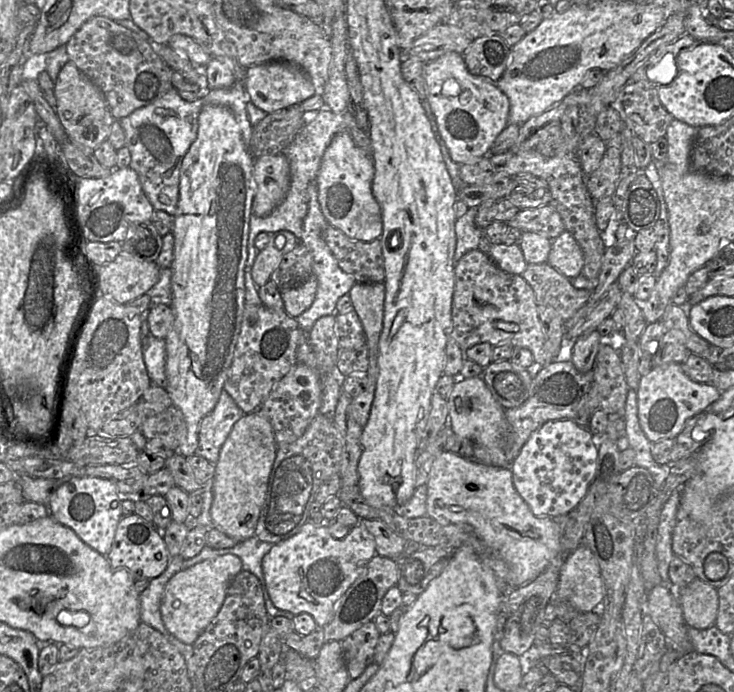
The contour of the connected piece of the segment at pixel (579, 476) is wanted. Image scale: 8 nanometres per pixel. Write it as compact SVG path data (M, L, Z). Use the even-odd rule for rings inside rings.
M568 419L547 421L530 435L512 461L514 487L535 516L568 514L587 494L596 474L597 457L589 428Z

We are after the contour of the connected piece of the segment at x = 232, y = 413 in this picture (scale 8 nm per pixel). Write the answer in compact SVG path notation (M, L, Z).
M222 390L214 409L200 423L198 446L194 455L201 456L215 465L234 424L243 415L233 398Z

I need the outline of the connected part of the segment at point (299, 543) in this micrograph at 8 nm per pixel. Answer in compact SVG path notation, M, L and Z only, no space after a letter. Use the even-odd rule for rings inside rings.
M307 521L298 533L274 544L262 559L262 571L270 600L277 609L295 616L301 613L310 614L317 629L323 629L331 621L341 597L375 555L375 540L362 523L353 527L345 537L335 539L326 527Z

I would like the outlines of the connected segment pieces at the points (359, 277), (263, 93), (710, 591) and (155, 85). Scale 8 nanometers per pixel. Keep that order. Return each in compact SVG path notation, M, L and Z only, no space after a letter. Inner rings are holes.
M329 224L324 230L324 240L339 267L352 275L357 283L384 283L385 266L380 239L371 242L352 240Z
M283 61L266 62L245 69L242 83L249 101L267 114L297 105L318 93L302 69Z
M695 577L677 591L687 626L706 629L715 624L718 612L717 588Z
M93 16L88 19L65 44L69 61L83 72L102 91L112 116L120 120L136 109L151 104L159 99L170 88L171 73L174 71L156 53L150 41L143 40L132 30L104 16Z

